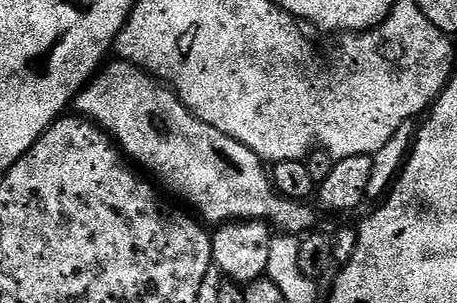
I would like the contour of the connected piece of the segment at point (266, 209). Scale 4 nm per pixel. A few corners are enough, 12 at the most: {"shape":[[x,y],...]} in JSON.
{"shape":[[117,58],[77,95],[84,119],[202,221],[305,234],[247,146]]}

